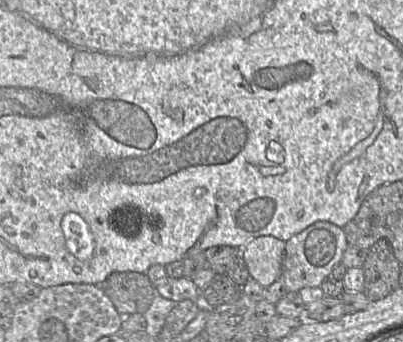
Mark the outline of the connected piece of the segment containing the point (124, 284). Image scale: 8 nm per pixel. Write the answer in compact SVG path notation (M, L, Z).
M133 271L113 272L100 284L93 285L101 288L122 317L145 313L159 295L146 273Z

